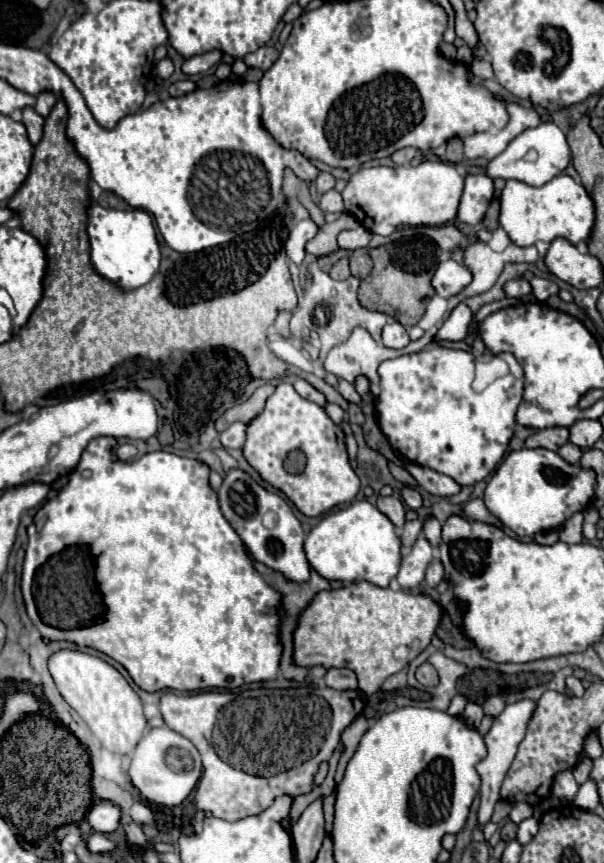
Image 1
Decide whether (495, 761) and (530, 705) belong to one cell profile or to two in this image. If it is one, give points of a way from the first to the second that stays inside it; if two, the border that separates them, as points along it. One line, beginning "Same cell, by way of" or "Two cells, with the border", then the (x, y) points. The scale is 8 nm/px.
Same cell, by way of (510, 733)

